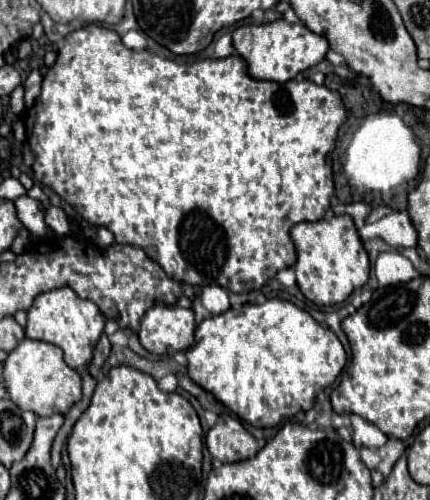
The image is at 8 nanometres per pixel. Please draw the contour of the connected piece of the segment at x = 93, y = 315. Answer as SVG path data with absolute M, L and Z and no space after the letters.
M59 287L37 295L31 309L27 311L27 337L61 347L65 353L65 363L73 369L89 365L93 349L103 333L103 325L105 319L99 307L89 299L81 299L71 287Z

